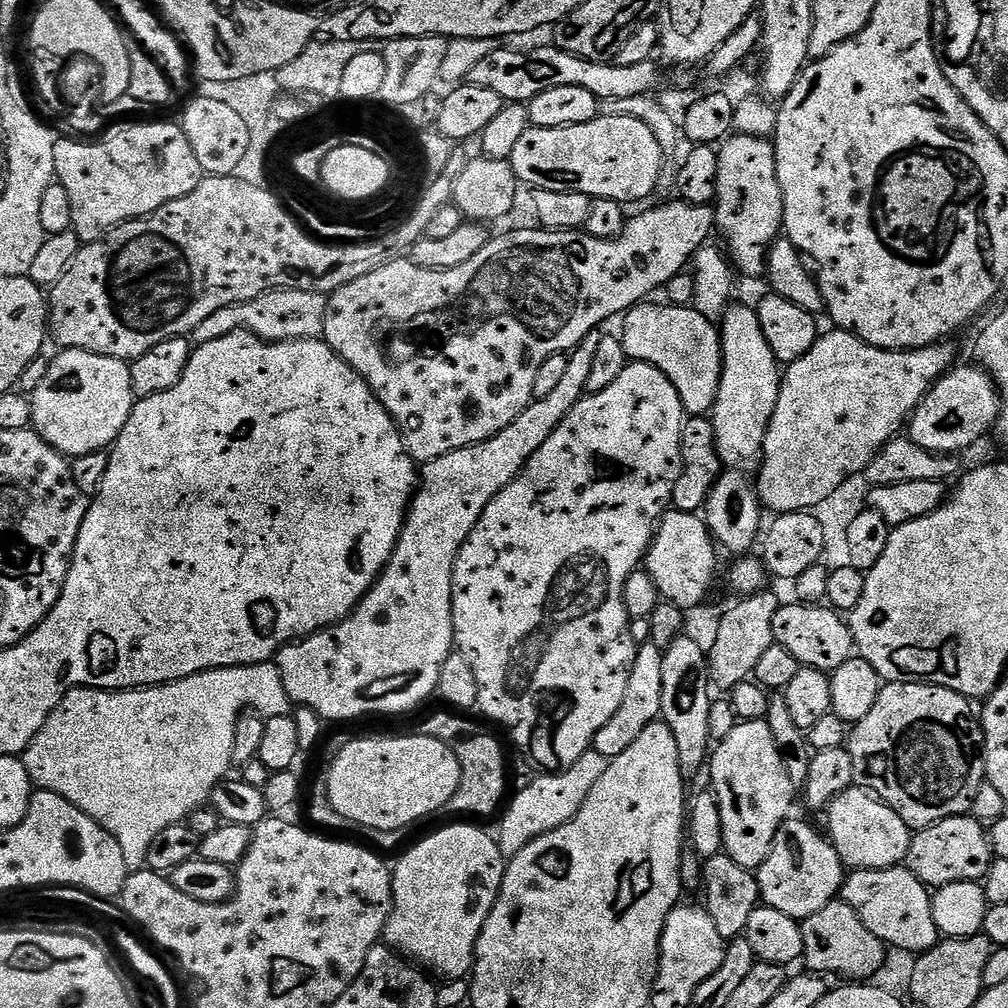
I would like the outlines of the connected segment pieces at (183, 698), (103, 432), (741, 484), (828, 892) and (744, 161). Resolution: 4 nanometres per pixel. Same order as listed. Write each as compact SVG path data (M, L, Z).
M272 662L215 668L155 688L75 688L46 718L22 759L37 789L66 798L66 802L94 818L122 846L128 869L140 870L148 863L150 842L157 834L166 826L187 821L191 812L205 807L216 785L229 775L228 768L233 767L234 726L240 715L251 710L265 718L287 716L293 708L286 686L282 686L282 674Z
M77 348L57 351L56 357L48 360L46 378L42 378L38 390L30 393L32 401L31 427L51 448L57 448L64 456L75 458L111 449L116 443L122 426L132 413L134 397L130 382L130 367L125 361L83 352Z
M751 303L729 304L718 321L718 327L722 346L722 378L710 419L722 471L708 495L702 519L708 525L712 539L723 551L725 548L728 552L748 554L751 553L748 551L752 543L755 540L757 543L762 532L762 505L756 495L756 481L760 475L760 463L764 460L766 430L770 426L774 406L778 406L782 365L774 358L774 350L770 350L766 334L762 334L762 322L758 322L758 314Z
M785 820L774 838L774 846L766 862L762 862L755 873L761 901L767 907L782 910L782 914L790 914L790 918L802 922L839 897L846 869L832 841L821 833L820 836L804 820Z
M732 134L718 148L718 186L714 201L716 226L719 235L724 235L728 243L727 255L735 271L744 276L765 275L768 267L768 249L781 235L784 227L782 210L782 186L778 186L776 177L776 146L771 139L763 136L742 136Z

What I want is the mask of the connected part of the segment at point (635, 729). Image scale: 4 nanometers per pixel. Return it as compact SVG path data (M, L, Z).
M650 642L637 647L630 678L626 678L626 695L622 697L622 702L614 713L614 718L610 718L610 722L606 722L606 726L602 726L602 730L598 730L598 734L594 734L591 751L602 754L608 761L618 758L618 754L623 754L641 736L642 730L646 730L646 726L660 720L663 657L664 649L654 646Z

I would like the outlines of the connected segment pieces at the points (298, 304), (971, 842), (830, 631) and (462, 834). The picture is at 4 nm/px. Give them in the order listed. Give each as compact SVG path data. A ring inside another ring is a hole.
M280 288L276 292L262 294L250 302L226 306L226 310L218 310L210 314L206 322L198 322L198 326L190 336L197 345L214 342L214 338L222 338L226 334L241 330L252 332L255 336L260 336L269 342L320 338L324 335L327 309L328 296L325 293Z
M971 814L940 820L913 835L903 867L909 868L914 878L932 890L954 882L983 881L994 859L988 834L989 829Z
M799 602L781 603L774 614L774 641L786 646L794 658L805 668L816 668L820 672L832 673L842 662L852 659L854 645L852 629L841 613L828 606L802 604Z
M472 822L452 823L456 824L414 845L396 868L394 864L392 913L382 937L389 948L425 969L433 968L445 981L471 973L476 943L500 893L506 867L493 833L475 828Z

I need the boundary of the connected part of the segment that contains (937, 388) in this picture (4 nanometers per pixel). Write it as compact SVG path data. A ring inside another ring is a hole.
M979 366L972 368L953 367L944 373L924 397L910 417L910 439L918 446L931 452L941 454L960 454L963 448L976 444L984 435L993 431L995 422L1000 416L1000 394L991 376Z

